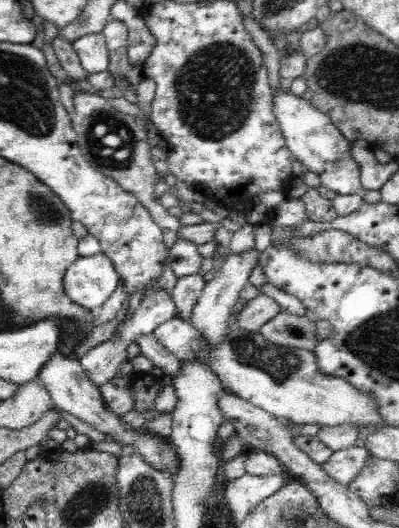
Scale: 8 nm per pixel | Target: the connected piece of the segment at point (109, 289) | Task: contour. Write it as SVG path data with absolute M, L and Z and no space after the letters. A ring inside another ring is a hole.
M102 252L76 258L63 274L64 295L88 310L102 306L119 285L118 273Z

